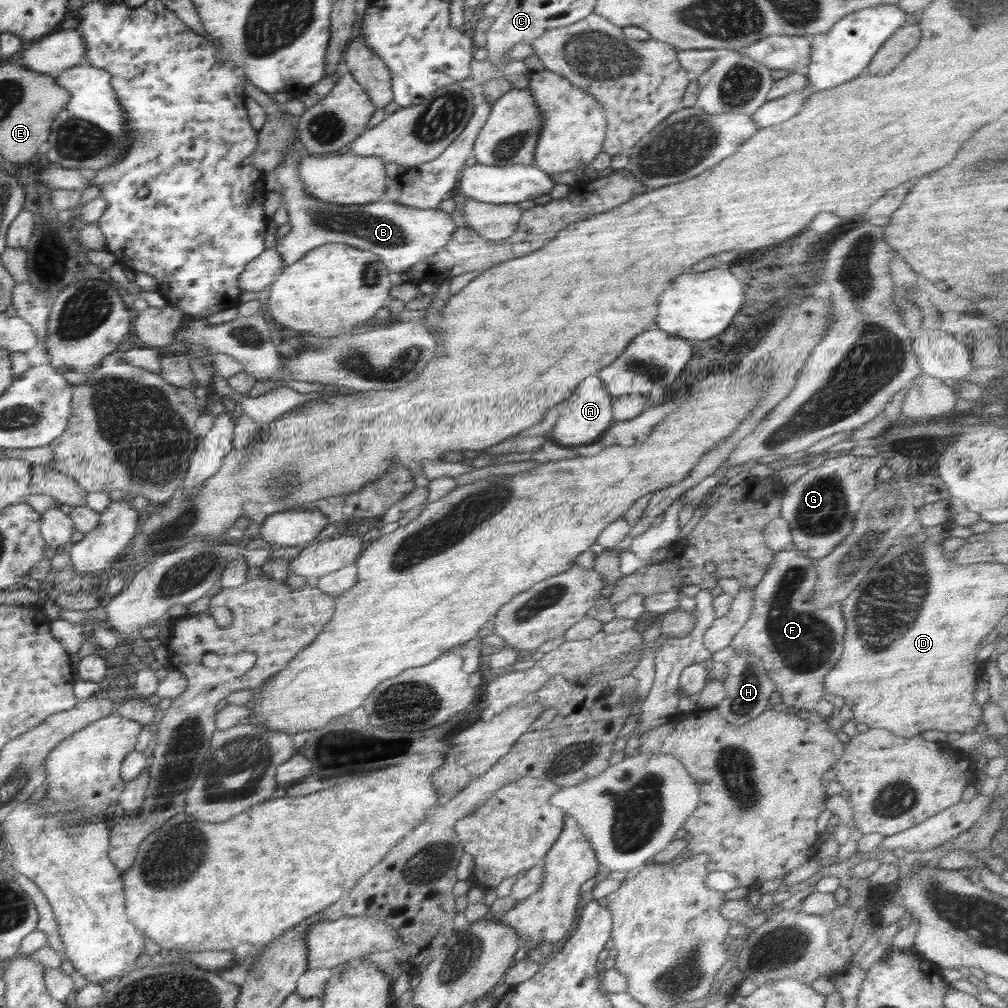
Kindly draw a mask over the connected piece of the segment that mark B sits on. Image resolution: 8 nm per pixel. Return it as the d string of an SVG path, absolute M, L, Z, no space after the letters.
M298 139L294 149L284 153L282 161L274 168L276 189L280 190L283 207L288 213L290 231L276 239L276 251L282 255L284 266L300 260L310 249L324 244L344 243L360 250L373 252L390 272L403 273L416 262L426 261L450 241L457 226L449 214L439 209L410 208L396 202L379 200L364 205L329 205L306 192L298 177Z

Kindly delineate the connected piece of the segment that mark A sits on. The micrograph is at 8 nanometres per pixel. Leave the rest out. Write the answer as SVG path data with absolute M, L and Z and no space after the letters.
M596 374L580 382L572 396L560 404L560 417L551 428L548 438L558 445L573 448L597 440L613 423L612 396L608 394L604 383Z

